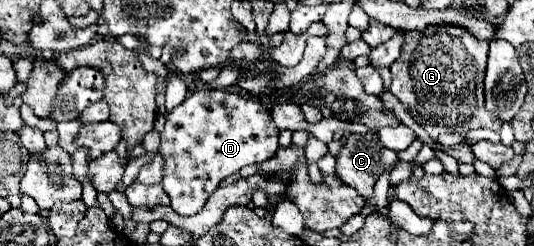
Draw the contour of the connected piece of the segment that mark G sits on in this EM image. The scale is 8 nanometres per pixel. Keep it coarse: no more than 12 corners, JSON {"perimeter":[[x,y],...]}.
{"perimeter":[[453,24],[405,32],[389,90],[433,140],[485,110],[489,42]]}

